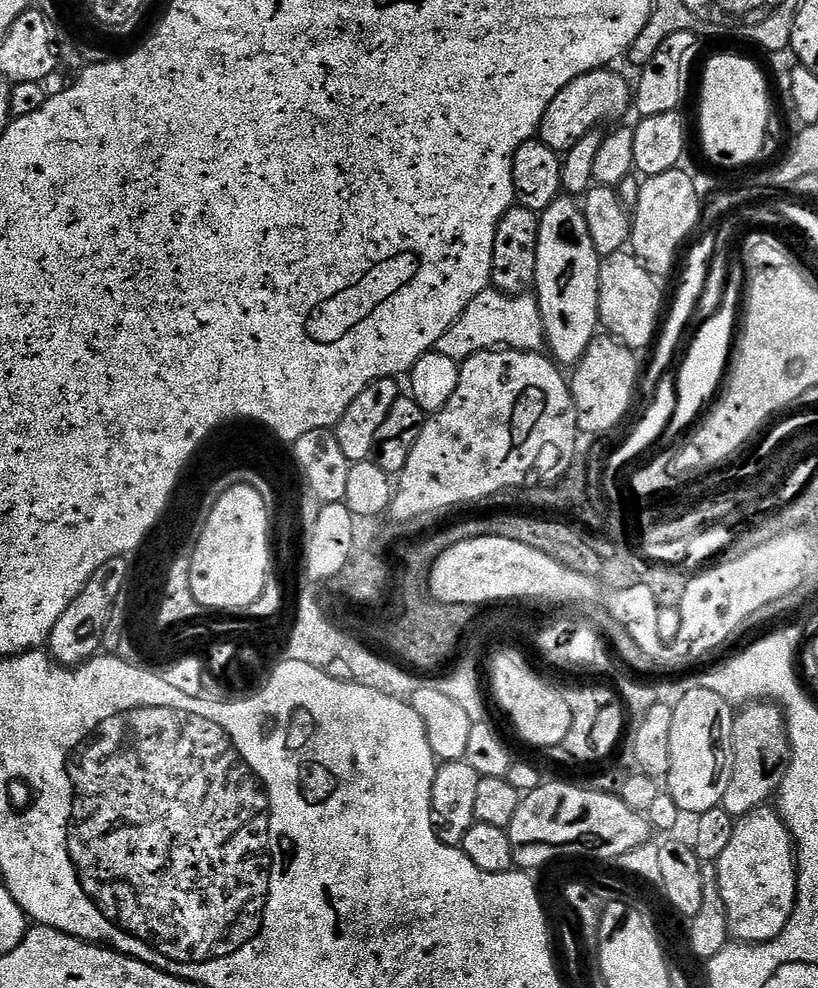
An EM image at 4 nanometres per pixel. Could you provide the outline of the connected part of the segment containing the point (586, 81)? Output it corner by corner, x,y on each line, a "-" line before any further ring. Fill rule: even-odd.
596,68
593,72
574,78
574,82
565,84
556,94
554,102
540,118
539,140
556,152
566,154
586,134
597,131
603,120
616,120
624,116
634,104
634,88
624,76
608,68

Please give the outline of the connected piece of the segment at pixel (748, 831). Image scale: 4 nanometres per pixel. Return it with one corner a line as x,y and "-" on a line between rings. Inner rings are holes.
775,807
756,808
736,820
730,846
715,865
729,933
746,944
778,938
796,905
796,846
792,832

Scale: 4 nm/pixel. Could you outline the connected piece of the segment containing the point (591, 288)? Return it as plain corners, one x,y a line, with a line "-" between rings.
562,194
545,212
539,213
538,226
538,266
536,267
536,283
534,295
540,302
540,317
544,323
544,335
547,347
552,347
551,355
560,366
575,366
584,357
592,337
597,335
600,324
600,307
598,298
598,278
600,277
601,256
594,250
594,242
590,238
590,226
586,226
583,207
573,197

